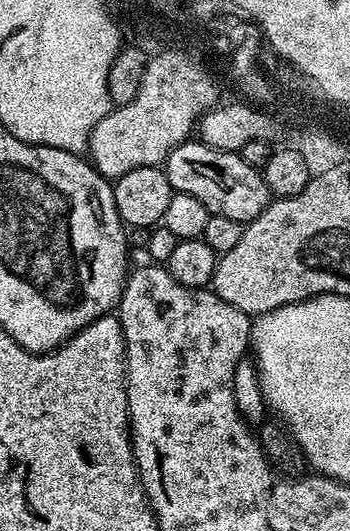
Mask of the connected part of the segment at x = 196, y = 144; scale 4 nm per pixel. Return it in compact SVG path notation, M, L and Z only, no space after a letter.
M199 140L184 142L168 153L166 173L175 193L189 194L194 196L194 200L202 200L209 214L230 216L230 220L247 224L270 204L268 186L261 171L246 164L239 153L215 150Z

